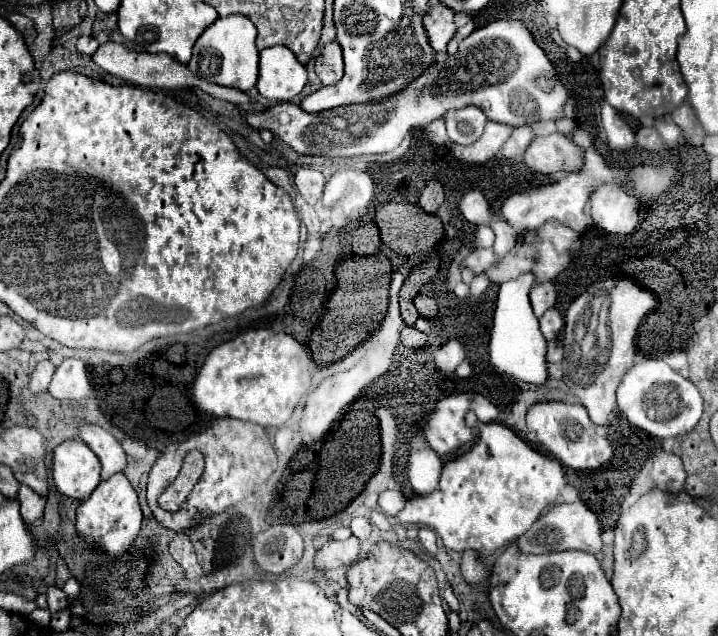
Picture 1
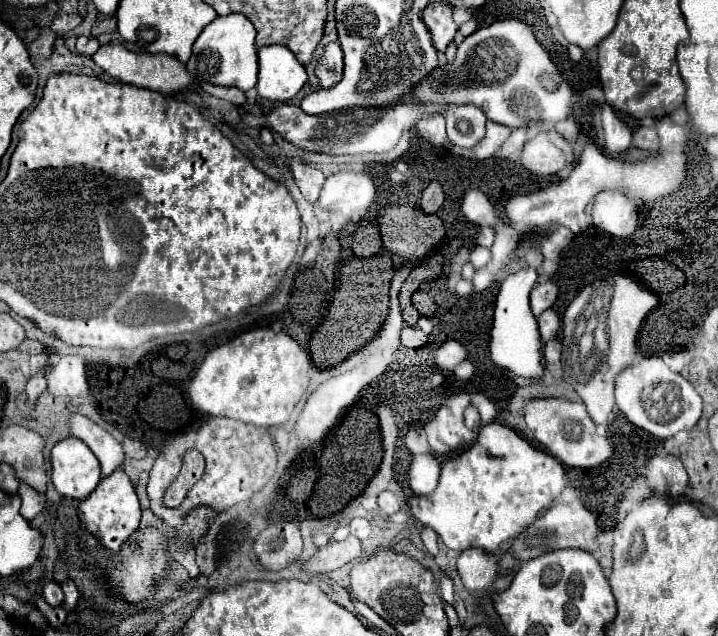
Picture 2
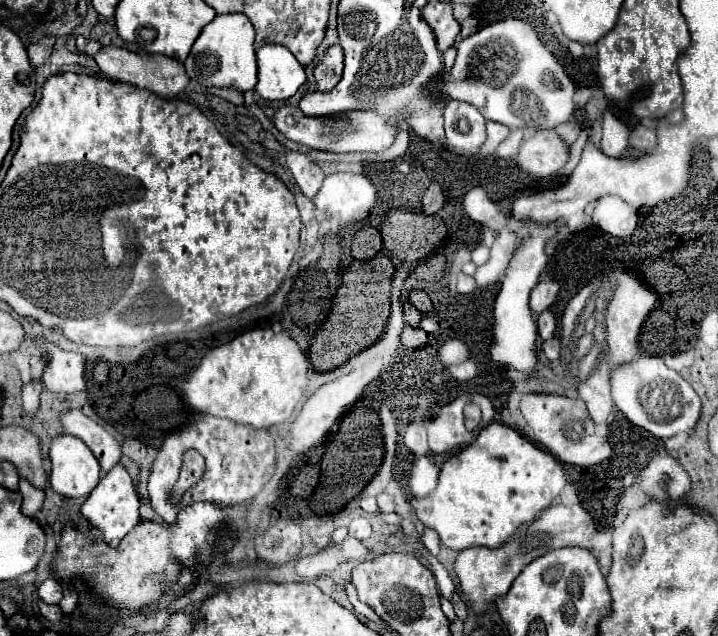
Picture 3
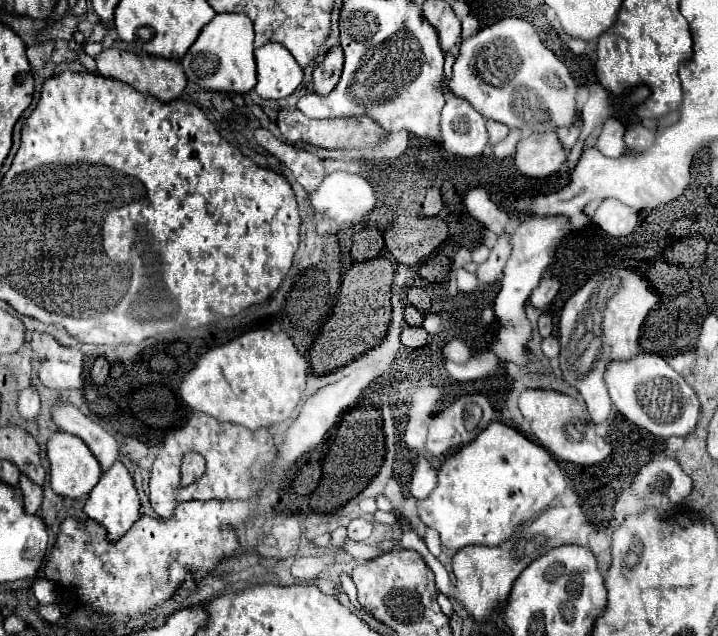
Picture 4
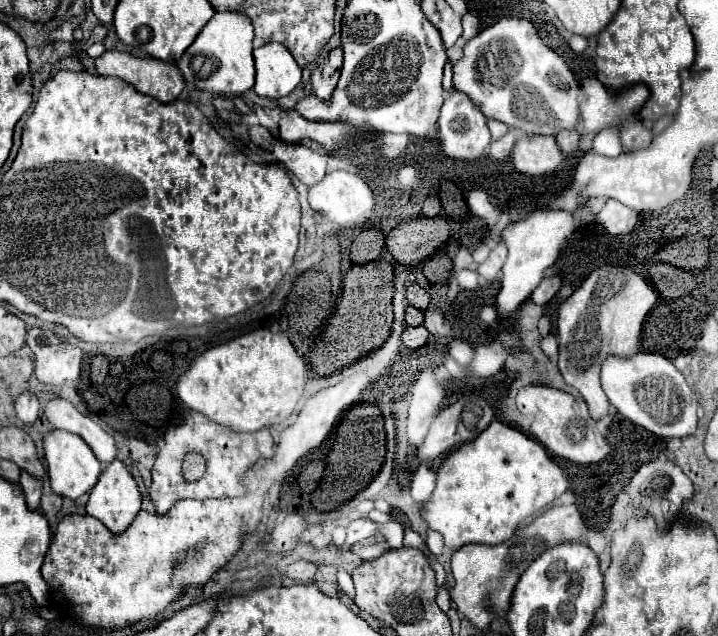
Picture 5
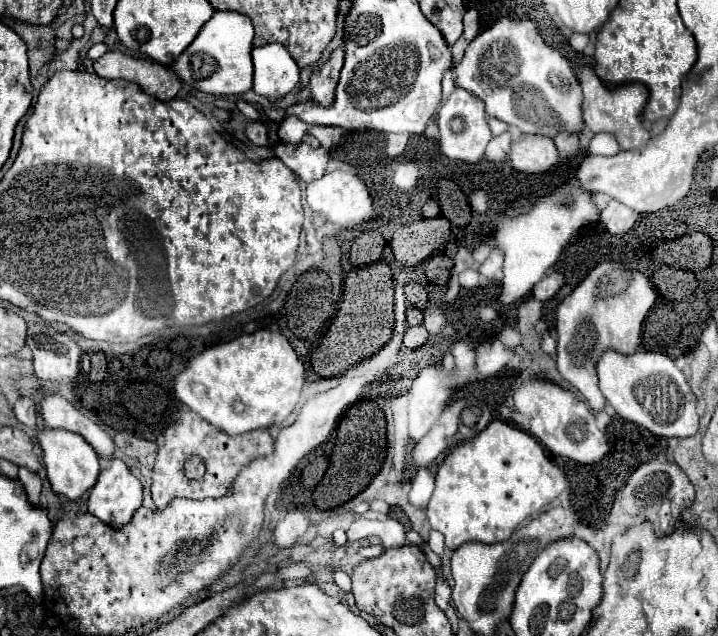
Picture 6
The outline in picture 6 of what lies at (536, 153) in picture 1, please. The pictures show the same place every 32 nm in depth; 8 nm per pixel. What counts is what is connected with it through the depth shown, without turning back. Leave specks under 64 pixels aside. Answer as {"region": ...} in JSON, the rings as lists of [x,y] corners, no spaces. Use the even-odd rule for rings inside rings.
{"region":[[[522,134],[512,142],[510,162],[518,172],[542,174],[560,162],[560,154],[554,150],[552,138]]]}

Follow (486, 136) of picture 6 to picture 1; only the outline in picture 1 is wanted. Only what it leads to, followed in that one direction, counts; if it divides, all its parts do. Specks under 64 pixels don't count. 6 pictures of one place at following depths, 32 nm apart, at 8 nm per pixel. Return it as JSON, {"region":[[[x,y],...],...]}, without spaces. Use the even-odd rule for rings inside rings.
{"region":[[[468,106],[464,110],[452,110],[446,114],[444,120],[446,120],[448,138],[462,146],[474,144],[482,136],[486,124],[484,112],[476,106]]]}

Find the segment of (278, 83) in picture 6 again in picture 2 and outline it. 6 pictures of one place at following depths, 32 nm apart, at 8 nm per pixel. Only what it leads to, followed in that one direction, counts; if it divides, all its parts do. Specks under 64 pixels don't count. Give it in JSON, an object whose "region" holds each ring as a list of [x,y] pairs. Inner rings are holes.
{"region":[[[264,46],[258,52],[258,94],[266,100],[288,102],[306,84],[304,66],[286,46]]]}

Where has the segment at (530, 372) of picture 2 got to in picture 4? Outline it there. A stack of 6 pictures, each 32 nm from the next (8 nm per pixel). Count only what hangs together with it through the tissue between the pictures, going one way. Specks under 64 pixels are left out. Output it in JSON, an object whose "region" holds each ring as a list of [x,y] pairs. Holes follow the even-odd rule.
{"region":[[[530,216],[510,234],[512,254],[504,268],[502,288],[500,288],[500,292],[496,296],[496,304],[494,304],[494,314],[498,320],[498,332],[496,332],[498,340],[492,348],[492,352],[504,362],[514,362],[518,366],[526,366],[530,362],[528,342],[532,340],[532,326],[526,316],[528,296],[534,290],[534,286],[538,286],[544,270],[552,264],[554,252],[556,252],[558,244],[562,242],[562,238],[566,236],[566,232],[570,232],[568,218],[562,218],[562,216],[534,218],[534,216]],[[522,342],[526,342],[526,344],[522,344]]]}

